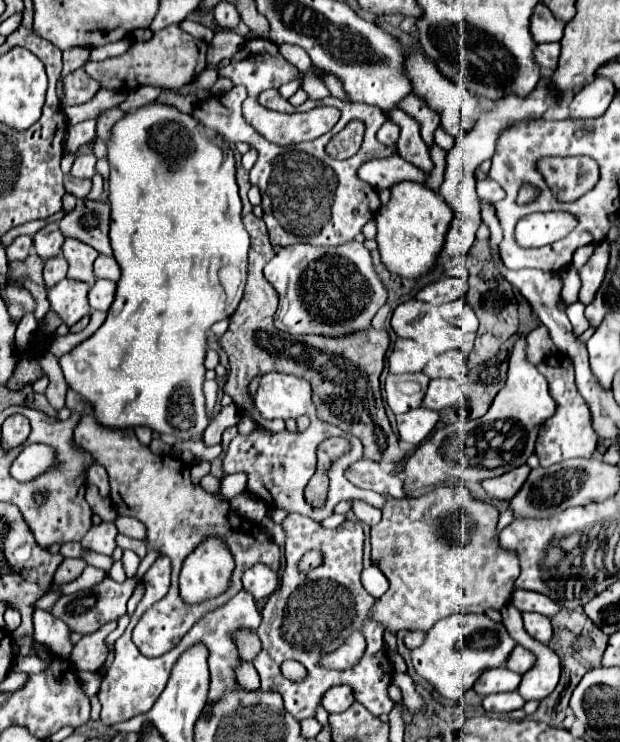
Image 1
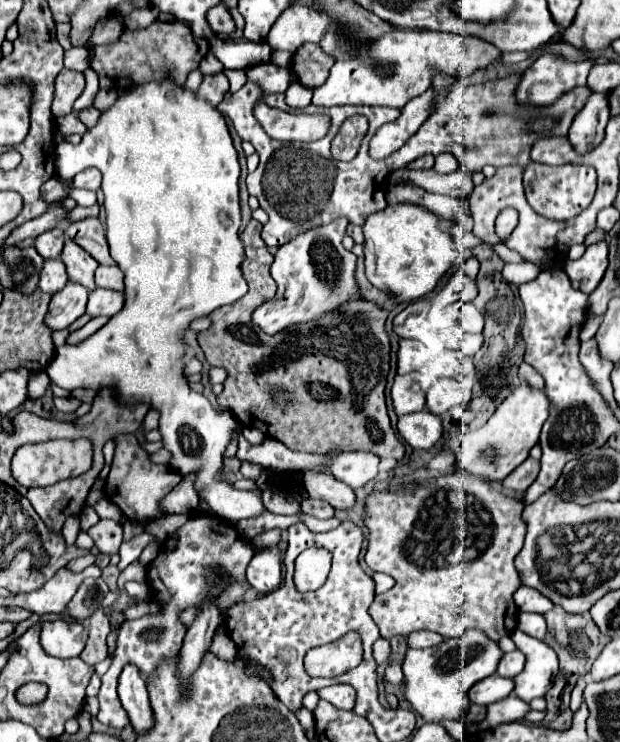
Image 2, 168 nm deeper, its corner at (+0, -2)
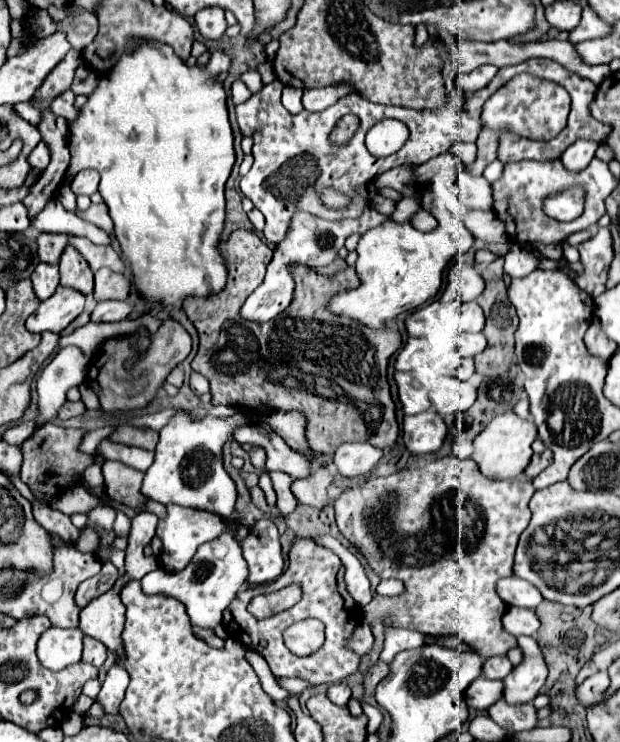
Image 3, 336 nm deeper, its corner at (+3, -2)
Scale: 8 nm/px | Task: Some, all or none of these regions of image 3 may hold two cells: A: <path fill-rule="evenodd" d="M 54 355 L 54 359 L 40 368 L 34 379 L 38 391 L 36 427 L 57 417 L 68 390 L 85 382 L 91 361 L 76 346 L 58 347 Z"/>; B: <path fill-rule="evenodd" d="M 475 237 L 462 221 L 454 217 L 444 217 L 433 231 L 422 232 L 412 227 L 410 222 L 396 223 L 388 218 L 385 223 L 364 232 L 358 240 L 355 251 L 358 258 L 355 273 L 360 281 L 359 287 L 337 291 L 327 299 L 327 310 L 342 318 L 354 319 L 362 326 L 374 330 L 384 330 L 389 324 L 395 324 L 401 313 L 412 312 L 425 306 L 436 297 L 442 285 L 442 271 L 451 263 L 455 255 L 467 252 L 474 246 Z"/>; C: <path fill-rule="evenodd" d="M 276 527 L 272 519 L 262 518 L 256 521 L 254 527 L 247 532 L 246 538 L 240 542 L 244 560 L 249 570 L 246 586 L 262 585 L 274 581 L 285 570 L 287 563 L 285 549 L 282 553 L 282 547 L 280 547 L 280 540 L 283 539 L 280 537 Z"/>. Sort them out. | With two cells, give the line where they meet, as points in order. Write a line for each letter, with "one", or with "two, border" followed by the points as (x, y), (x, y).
A: one
B: one
C: one

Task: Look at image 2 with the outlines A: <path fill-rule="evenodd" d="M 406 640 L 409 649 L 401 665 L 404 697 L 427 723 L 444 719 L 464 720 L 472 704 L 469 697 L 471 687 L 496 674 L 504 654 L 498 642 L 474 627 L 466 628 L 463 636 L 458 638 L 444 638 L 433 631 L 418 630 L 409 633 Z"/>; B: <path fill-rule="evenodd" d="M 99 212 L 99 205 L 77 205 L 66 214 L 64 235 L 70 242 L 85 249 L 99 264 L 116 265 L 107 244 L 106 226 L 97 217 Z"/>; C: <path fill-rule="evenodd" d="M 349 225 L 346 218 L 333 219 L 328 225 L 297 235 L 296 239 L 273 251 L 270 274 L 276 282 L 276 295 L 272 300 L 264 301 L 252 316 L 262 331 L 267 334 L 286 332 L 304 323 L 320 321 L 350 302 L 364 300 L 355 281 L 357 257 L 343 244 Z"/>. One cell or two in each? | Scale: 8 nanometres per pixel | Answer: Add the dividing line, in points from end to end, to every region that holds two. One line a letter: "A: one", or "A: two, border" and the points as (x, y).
A: two, border (443, 637), (433, 646), (409, 648)
B: two, border (96, 216), (89, 215), (65, 225)
C: one

